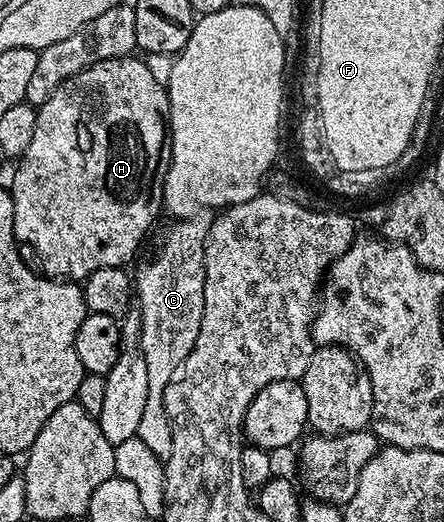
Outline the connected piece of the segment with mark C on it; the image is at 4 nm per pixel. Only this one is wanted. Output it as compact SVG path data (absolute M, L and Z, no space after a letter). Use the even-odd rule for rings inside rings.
M196 213L180 218L167 231L159 252L152 263L147 263L137 275L137 307L143 312L139 348L149 369L149 401L141 417L138 437L149 445L153 453L166 461L173 453L171 422L165 413L165 385L189 357L201 329L201 313L205 301L205 245L211 219Z

